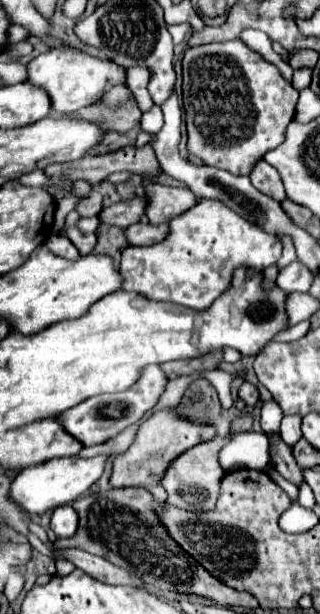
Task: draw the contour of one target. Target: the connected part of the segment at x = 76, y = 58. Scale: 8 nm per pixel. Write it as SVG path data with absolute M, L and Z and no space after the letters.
M64 49L64 51L46 51L34 57L28 65L28 83L44 89L50 95L52 109L60 113L70 113L98 101L110 87L122 83L126 79L124 67L110 63L106 59L92 57L80 49Z

